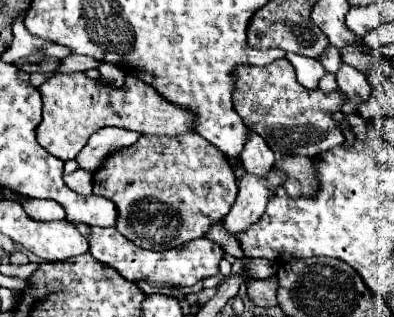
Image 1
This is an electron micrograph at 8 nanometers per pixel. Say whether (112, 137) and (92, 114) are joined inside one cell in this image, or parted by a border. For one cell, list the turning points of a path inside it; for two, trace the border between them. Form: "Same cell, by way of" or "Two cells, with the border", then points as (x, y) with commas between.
Two cells, with the border (74, 160), (77, 156), (77, 151), (86, 146), (90, 136), (102, 128), (120, 127), (139, 132), (141, 135)

